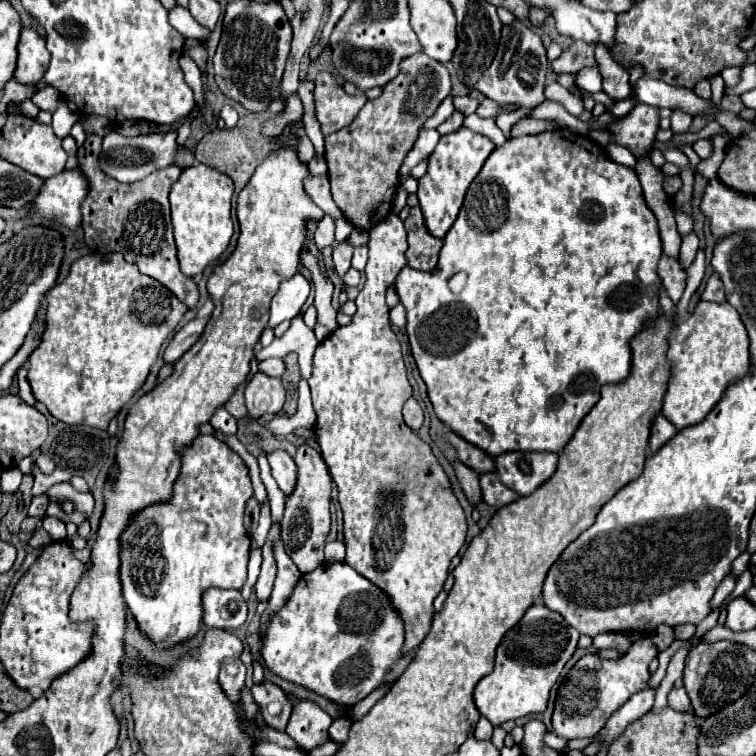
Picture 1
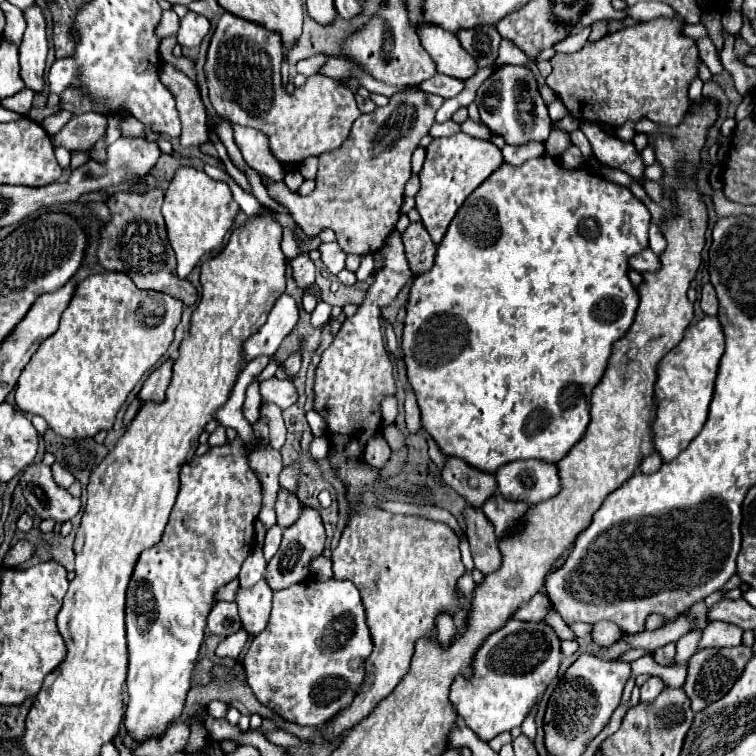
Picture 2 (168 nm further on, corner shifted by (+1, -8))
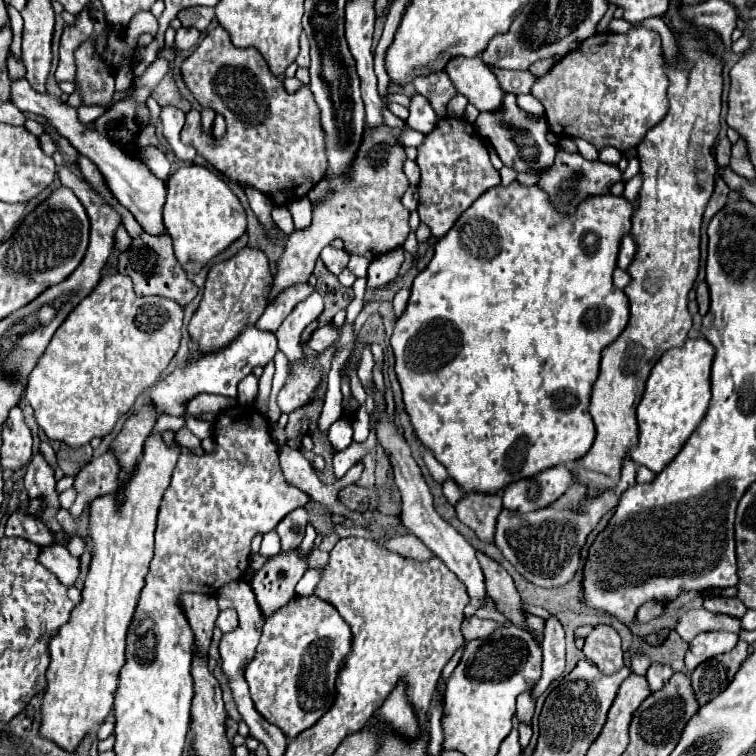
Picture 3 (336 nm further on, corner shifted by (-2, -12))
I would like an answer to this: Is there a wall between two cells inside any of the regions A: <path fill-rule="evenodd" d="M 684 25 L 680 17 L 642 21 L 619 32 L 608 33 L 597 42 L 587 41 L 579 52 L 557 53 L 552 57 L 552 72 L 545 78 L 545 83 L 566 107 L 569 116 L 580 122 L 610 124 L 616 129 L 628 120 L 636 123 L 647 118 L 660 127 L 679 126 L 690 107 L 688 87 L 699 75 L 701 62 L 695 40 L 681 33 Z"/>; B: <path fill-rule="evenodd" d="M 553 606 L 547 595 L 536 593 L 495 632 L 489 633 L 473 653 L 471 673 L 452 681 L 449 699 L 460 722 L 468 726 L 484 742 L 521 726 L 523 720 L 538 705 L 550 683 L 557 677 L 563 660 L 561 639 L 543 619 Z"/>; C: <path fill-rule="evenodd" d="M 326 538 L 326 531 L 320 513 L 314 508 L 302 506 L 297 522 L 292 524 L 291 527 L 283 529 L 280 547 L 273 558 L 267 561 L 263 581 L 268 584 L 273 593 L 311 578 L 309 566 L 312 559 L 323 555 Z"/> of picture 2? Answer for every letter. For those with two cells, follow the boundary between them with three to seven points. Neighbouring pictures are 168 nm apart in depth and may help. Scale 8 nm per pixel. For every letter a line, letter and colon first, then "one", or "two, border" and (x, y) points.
A: one
B: two, border (511, 619), (527, 620), (542, 621)
C: one

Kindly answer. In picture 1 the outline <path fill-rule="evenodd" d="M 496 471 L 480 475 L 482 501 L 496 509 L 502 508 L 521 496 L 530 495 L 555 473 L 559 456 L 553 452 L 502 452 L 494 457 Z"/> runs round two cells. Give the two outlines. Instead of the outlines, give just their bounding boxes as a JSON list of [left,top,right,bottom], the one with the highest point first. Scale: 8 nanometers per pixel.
[[494,452,559,496],[480,471,520,509]]

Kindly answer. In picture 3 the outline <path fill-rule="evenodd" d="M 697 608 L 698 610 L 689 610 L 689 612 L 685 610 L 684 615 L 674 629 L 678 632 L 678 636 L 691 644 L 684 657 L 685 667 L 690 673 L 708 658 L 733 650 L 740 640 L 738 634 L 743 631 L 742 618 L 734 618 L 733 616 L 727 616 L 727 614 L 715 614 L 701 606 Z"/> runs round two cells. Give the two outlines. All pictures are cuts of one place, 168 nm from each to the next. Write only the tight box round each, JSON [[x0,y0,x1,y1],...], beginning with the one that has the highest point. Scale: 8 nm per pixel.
[[674,606,743,644],[684,631,739,673]]

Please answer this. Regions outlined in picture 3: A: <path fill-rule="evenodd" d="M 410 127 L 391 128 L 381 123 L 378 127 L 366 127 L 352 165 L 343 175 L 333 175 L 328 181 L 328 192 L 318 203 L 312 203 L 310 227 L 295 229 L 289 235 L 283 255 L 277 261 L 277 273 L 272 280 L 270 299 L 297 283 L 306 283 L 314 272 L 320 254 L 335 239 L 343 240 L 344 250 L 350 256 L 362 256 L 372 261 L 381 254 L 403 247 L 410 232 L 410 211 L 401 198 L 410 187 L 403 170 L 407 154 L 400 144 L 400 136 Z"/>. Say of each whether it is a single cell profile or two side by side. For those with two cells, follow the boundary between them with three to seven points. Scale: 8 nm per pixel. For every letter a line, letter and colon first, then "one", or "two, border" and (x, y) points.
A: one

